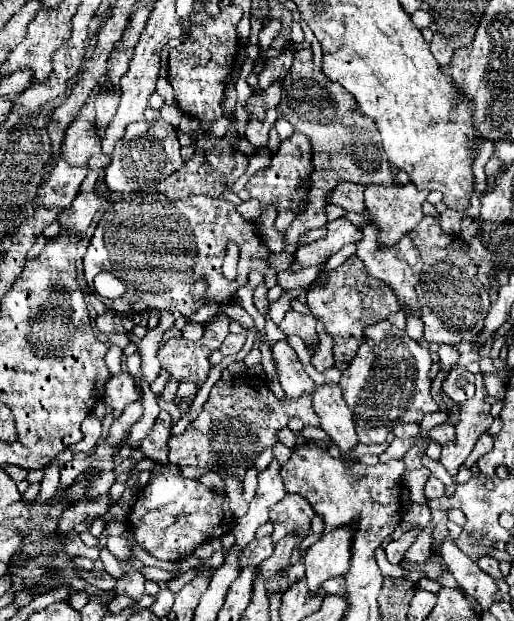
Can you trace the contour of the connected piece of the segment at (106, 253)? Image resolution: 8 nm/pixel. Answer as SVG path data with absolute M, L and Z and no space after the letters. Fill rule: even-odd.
M113 194L83 258L85 280L93 292L93 278L99 272L111 272L117 276L127 286L127 290L117 300L107 298L105 306L125 316L129 312L133 314L153 308L177 308L181 314L189 316L189 300L181 298L181 294L183 290L187 292L197 278L205 276L209 282L205 298L221 304L221 260L225 258L229 242L237 242L241 246L238 274L240 271L249 273L253 269L262 274L268 272L270 264L263 262L269 258L271 251L253 230L257 230L257 226L243 220L229 200L187 196L185 200L173 202L163 196L159 200L151 200L149 194ZM239 230L247 230L247 234L237 236Z

